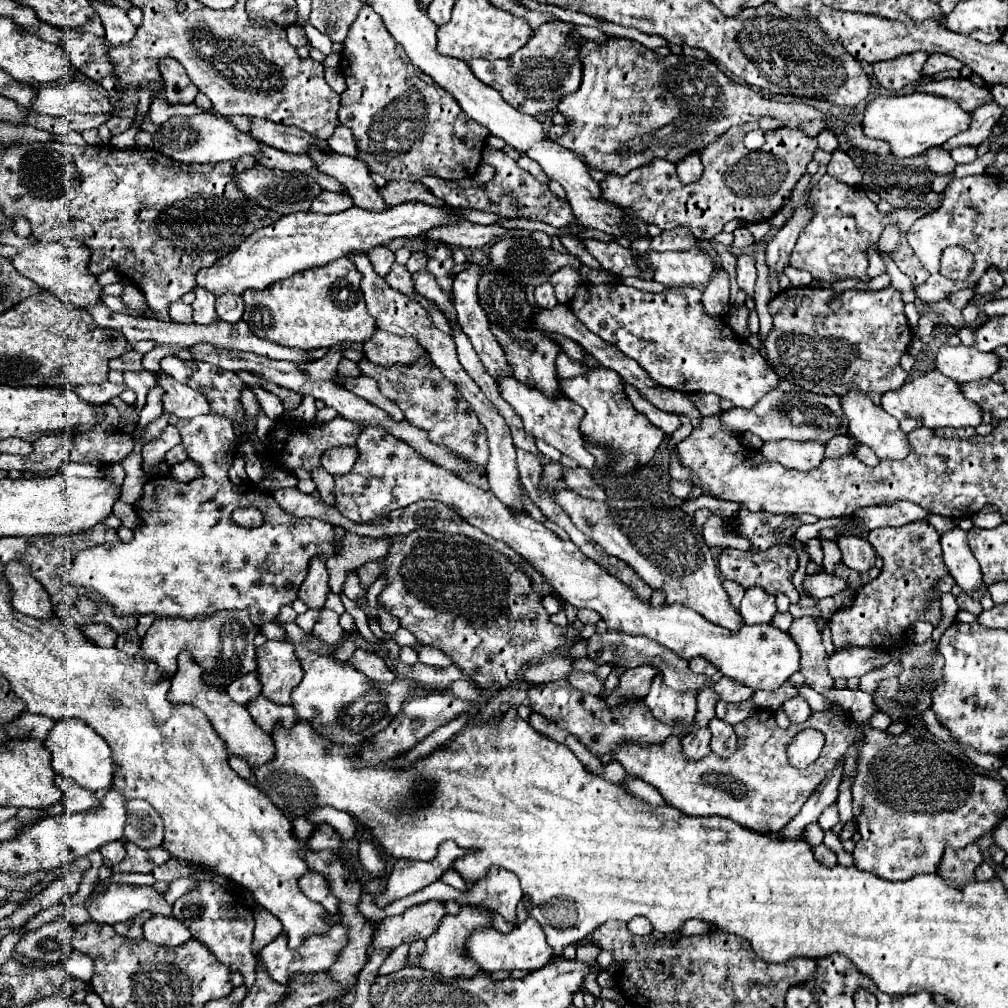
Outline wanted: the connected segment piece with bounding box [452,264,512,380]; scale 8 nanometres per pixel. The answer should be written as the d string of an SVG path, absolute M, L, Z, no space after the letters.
M470 264L468 270L464 270L464 272L460 272L456 276L454 288L452 288L452 292L454 292L454 304L456 304L456 314L458 314L458 322L460 322L462 330L470 338L470 342L472 342L472 346L474 346L480 362L484 364L484 368L488 370L488 374L494 380L498 380L498 378L504 378L504 376L512 376L512 368L510 368L510 364L506 360L506 354L504 354L502 346L498 344L496 336L490 330L490 322L486 318L486 312L478 304L478 280L480 280L480 266L478 264Z

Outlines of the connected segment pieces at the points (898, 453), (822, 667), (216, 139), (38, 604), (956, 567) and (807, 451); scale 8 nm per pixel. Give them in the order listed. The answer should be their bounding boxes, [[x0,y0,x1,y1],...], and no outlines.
[[842,392,908,460],[788,616,833,692],[154,112,262,164],[4,562,54,618],[942,528,994,610],[762,440,824,472]]

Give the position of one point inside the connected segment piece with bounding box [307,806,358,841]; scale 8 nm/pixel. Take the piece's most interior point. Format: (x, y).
(343, 823)

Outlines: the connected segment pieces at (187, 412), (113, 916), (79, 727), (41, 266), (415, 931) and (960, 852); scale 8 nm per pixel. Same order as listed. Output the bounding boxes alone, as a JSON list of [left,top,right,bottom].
[[158,374,210,418],[86,882,172,924],[44,720,114,792],[12,240,104,308],[370,900,446,950],[938,844,982,888]]

